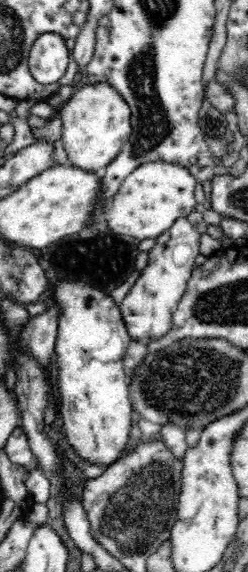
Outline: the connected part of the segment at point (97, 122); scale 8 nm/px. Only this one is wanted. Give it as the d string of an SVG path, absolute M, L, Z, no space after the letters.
M82 83L56 112L62 120L63 147L71 165L85 171L102 172L119 155L131 135L131 108L109 83Z

